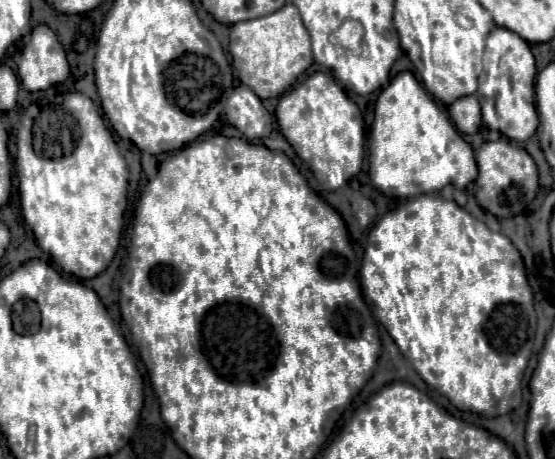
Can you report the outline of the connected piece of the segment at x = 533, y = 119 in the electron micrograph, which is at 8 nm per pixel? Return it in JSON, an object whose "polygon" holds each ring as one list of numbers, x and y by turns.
{"polygon":[[494,23,486,38,486,52,482,52,482,70,478,74,478,98,484,96,494,100,494,110,498,116,498,130,510,140,524,142,538,128,538,112,534,104,534,78,536,62,528,42,524,42,516,32,499,27]]}

